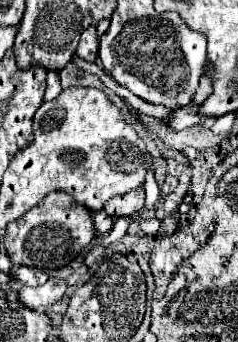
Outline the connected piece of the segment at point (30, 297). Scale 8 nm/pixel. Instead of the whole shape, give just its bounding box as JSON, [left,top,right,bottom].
[18,278,66,312]

